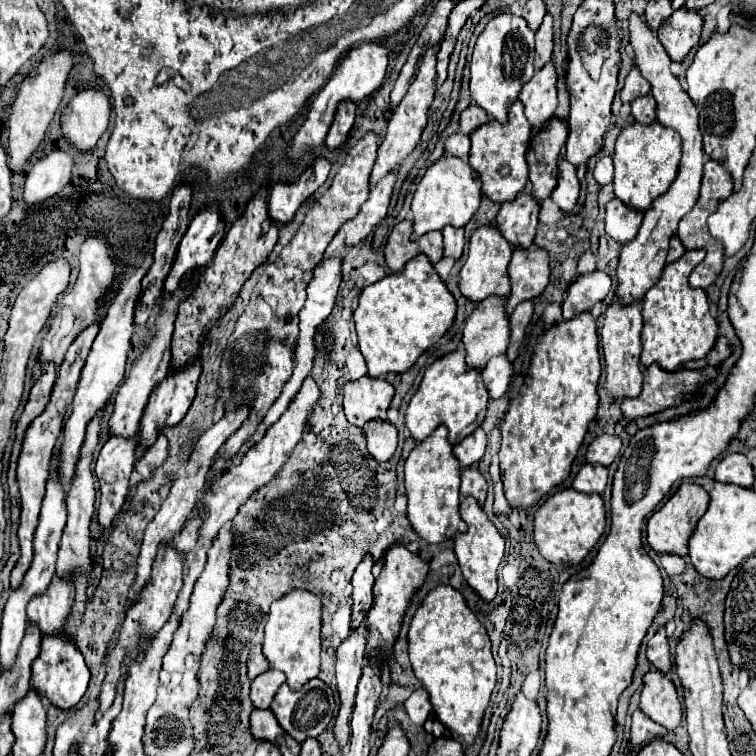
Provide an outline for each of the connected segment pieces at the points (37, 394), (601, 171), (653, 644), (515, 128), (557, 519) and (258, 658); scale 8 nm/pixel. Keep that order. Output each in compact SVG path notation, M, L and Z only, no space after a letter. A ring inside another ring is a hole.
M46 365L44 375L34 383L34 387L30 391L30 399L28 399L28 403L24 407L24 413L16 423L16 441L20 445L24 441L24 433L26 433L26 427L30 425L30 421L36 419L36 415L40 415L42 409L48 405L54 381L56 381L56 369L52 365Z
M602 157L602 159L596 163L594 179L596 179L596 183L598 183L598 185L608 185L608 183L612 183L612 179L614 179L612 157Z
M660 627L658 633L648 641L648 661L662 673L668 673L672 667L670 661L670 645L668 645L668 637L666 637L666 629Z
M516 101L510 107L510 117L508 123L502 125L498 121L488 121L480 129L476 129L470 139L472 139L472 149L470 149L470 165L480 173L482 179L482 191L496 203L512 201L528 183L528 165L524 161L524 153L528 151L530 137L532 137L532 125L524 117L524 105Z
M586 463L582 465L582 469L576 473L574 483L570 489L562 489L558 493L554 493L552 497L546 499L546 503L536 511L534 517L534 541L542 553L544 559L548 559L554 565L578 565L596 545L596 541L602 537L604 529L606 529L606 509L604 509L604 499L596 493L602 493L606 487L606 477L608 477L608 469L602 465L592 465Z
M254 645L250 649L250 657L248 657L248 677L254 679L256 675L268 671L268 667L270 665L268 665L268 659L264 657L264 653L262 653L262 645Z

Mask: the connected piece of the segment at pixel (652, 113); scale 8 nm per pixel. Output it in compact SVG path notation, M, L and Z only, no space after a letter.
M652 95L638 97L632 103L632 117L638 123L652 123L652 121L656 121L656 101L654 101L654 97Z

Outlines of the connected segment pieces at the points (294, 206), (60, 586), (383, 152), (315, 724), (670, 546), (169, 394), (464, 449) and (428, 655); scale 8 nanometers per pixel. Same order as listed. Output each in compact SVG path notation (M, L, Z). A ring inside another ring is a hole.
M324 157L314 159L314 167L308 169L298 181L278 183L268 197L268 215L276 225L288 225L300 205L324 185L330 171L330 163Z
M54 579L46 593L28 603L28 623L36 625L42 635L64 633L66 619L74 605L74 585L70 579Z
M432 47L424 53L420 65L418 65L418 71L416 71L416 77L412 81L412 85L408 87L408 93L404 95L404 99L400 101L400 105L396 107L392 119L388 121L388 129L386 129L386 135L378 147L378 159L376 159L376 165L372 169L372 175L370 175L370 183L376 185L376 181L380 181L380 177L388 175L388 173L394 173L402 161L416 149L416 145L420 143L420 137L422 137L422 131L426 127L426 113L428 113L428 107L434 99L434 91L436 91L436 85L434 85L434 77L436 77L436 53L438 53L438 47Z
M316 677L316 679L308 681L308 683L306 683L302 689L298 689L298 691L288 689L288 685L284 683L284 685L278 689L278 693L276 693L270 709L272 709L272 713L276 713L276 719L278 719L280 727L282 727L286 733L290 733L296 741L302 743L302 741L308 739L308 737L318 737L318 735L332 723L332 717L336 717L338 705L336 705L336 693L332 691L332 687L326 685L322 679Z
M682 483L678 487L678 491L664 503L664 507L658 509L648 519L648 527L646 527L648 545L656 553L672 553L672 555L684 557L688 553L688 541L690 541L700 517L708 509L708 501L710 501L710 497L700 485L696 485L696 483Z
M196 361L194 365L188 365L184 369L178 369L178 371L170 369L168 377L156 387L156 391L152 393L152 397L150 397L150 401L146 405L146 411L144 411L142 421L140 421L140 431L138 431L140 447L144 451L150 449L156 443L156 437L160 435L160 431L164 427L174 427L184 419L184 415L186 415L186 411L188 411L188 407L190 407L190 403L194 399L194 393L196 393L198 375L200 375L200 361Z
M438 425L432 435L428 435L424 441L420 441L412 453L406 459L404 475L406 475L406 495L408 495L408 519L414 527L414 531L426 539L428 543L440 543L446 537L452 537L456 531L464 531L464 519L460 517L460 465L470 467L472 463L480 461L488 445L488 435L482 427L478 427L474 433L464 437L454 451L448 441L448 429L444 425Z
M436 585L420 603L410 619L408 631L408 651L414 675L422 681L424 689L430 693L430 701L438 719L456 735L460 735L466 743L472 743L480 731L480 723L484 711L490 701L490 693L496 683L496 663L490 651L490 637L486 627L476 619L476 615L468 609L462 593L450 585Z

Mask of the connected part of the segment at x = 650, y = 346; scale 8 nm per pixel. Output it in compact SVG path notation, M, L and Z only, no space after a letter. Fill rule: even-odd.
M690 249L684 257L662 269L658 283L644 295L644 327L640 363L650 367L658 363L666 371L676 371L692 359L704 359L718 339L718 321L710 315L710 303L704 289L692 289L688 275L704 259L704 249Z

